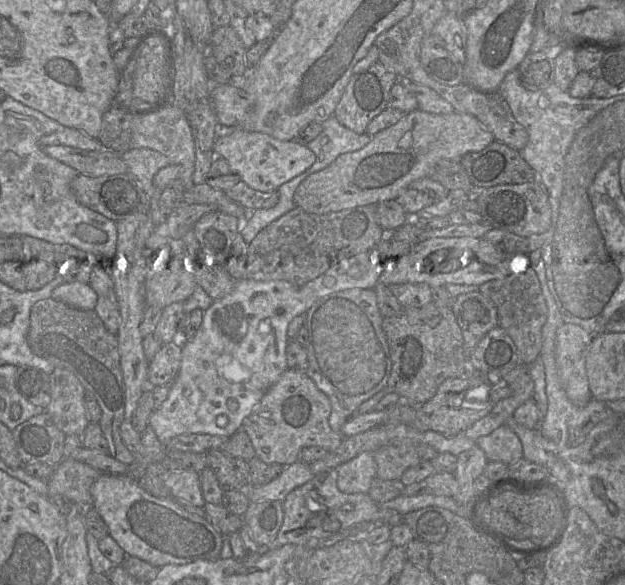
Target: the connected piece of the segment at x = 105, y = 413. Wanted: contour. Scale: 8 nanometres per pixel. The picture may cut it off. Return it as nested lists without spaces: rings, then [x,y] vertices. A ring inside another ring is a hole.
[[[50,297],[32,306],[27,343],[35,355],[72,372],[86,393],[94,396],[102,411],[99,425],[108,442],[109,455],[126,465],[133,464],[138,457],[129,451],[120,434],[125,421],[126,387],[117,334],[107,330],[94,310],[78,309]]]

